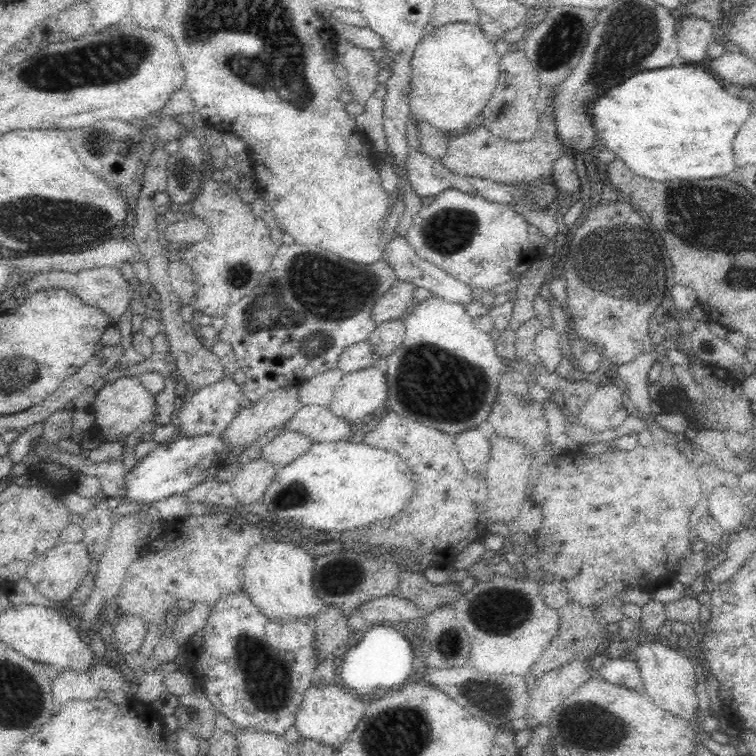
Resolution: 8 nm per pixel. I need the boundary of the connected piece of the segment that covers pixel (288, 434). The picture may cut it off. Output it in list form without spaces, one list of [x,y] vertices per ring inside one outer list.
[[[284,430],[262,448],[259,458],[280,470],[304,454],[313,444],[314,442],[300,434],[300,431]]]

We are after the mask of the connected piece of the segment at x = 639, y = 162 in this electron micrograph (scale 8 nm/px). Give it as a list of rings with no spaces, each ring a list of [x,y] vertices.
[[[678,61],[667,68],[640,72],[595,98],[587,110],[598,142],[614,152],[634,174],[660,182],[674,178],[714,178],[732,172],[732,140],[750,114],[748,104],[728,96],[708,70],[682,64]]]

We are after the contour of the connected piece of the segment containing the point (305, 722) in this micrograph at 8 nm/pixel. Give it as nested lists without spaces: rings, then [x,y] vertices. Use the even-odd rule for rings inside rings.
[[[338,680],[330,685],[320,685],[319,687],[311,684],[304,693],[295,714],[294,728],[298,730],[298,734],[318,744],[330,744],[331,746],[337,746],[346,741],[366,712],[366,704],[360,702],[358,698],[350,696],[346,690],[348,689],[338,684]]]

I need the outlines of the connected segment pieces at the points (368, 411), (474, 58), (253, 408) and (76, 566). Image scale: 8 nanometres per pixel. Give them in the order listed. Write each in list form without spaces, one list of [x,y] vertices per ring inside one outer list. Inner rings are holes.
[[[375,364],[343,375],[328,404],[333,415],[350,423],[372,418],[374,410],[387,400],[385,372],[384,365]]]
[[[451,23],[428,36],[424,36],[410,60],[411,94],[409,105],[411,115],[418,122],[425,120],[448,135],[464,131],[471,122],[476,123],[490,96],[498,87],[501,72],[501,52],[496,45],[486,39],[477,25]]]
[[[285,385],[268,392],[254,404],[246,404],[221,432],[227,446],[246,448],[268,430],[281,427],[302,407],[298,387]]]
[[[83,541],[58,542],[52,549],[30,562],[25,577],[45,599],[64,601],[78,588],[81,580],[88,576],[89,570],[90,555],[88,555],[88,549]]]

